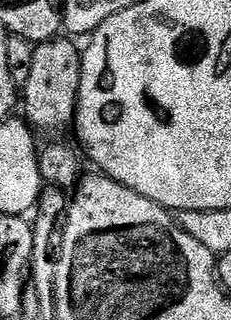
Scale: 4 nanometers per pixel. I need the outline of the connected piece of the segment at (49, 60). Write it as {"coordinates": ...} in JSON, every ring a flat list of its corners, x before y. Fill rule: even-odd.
{"coordinates":[[70,38,45,40,33,49,32,68,26,82,20,86,20,112,25,123,46,136,58,136,72,124,78,103,78,87,82,73,82,52]]}

